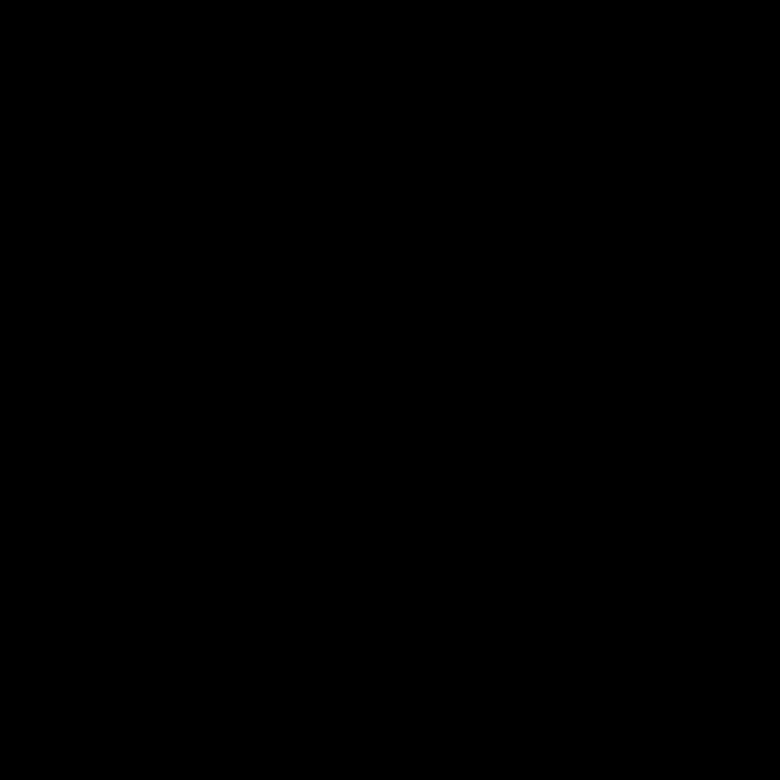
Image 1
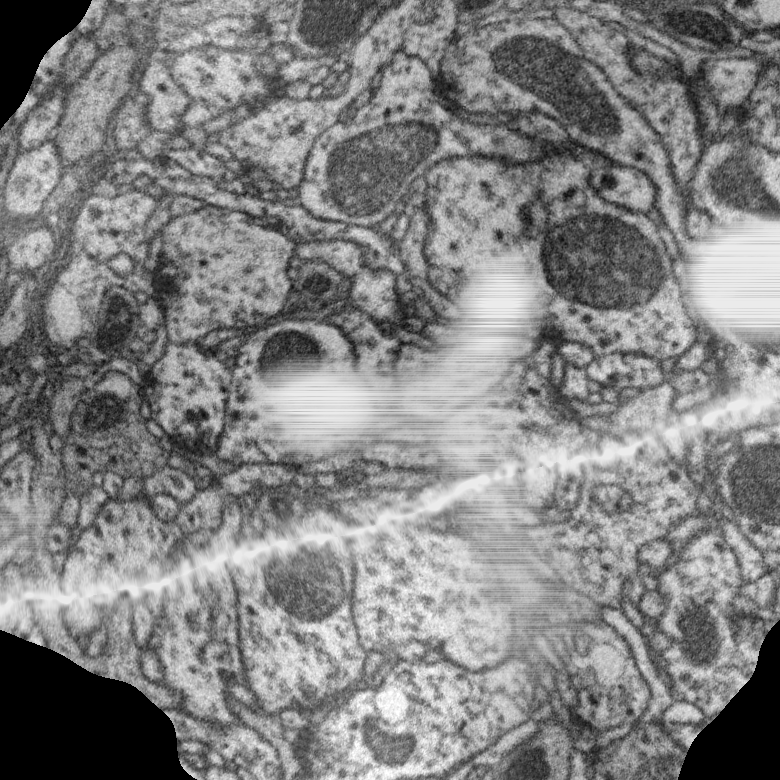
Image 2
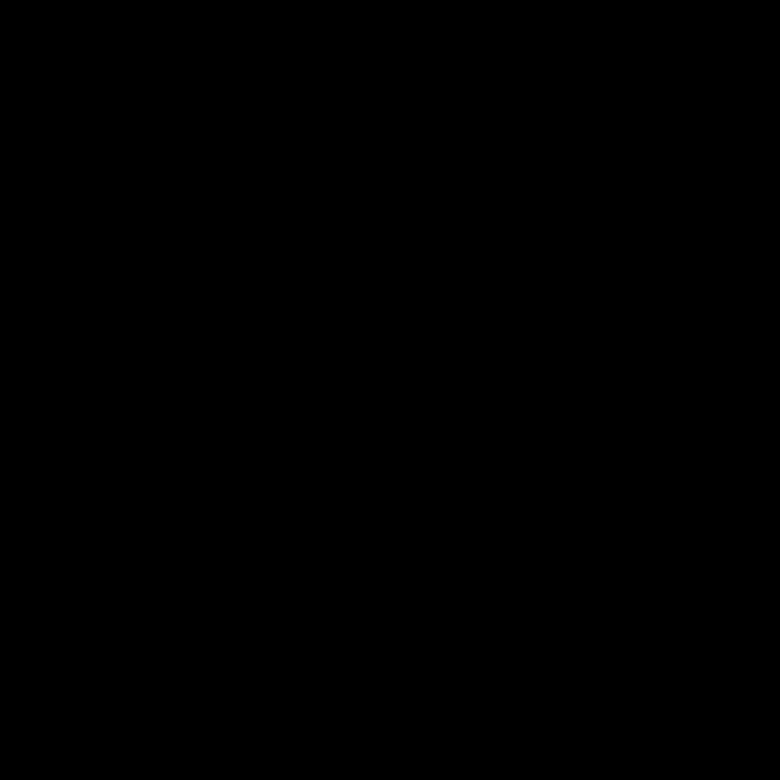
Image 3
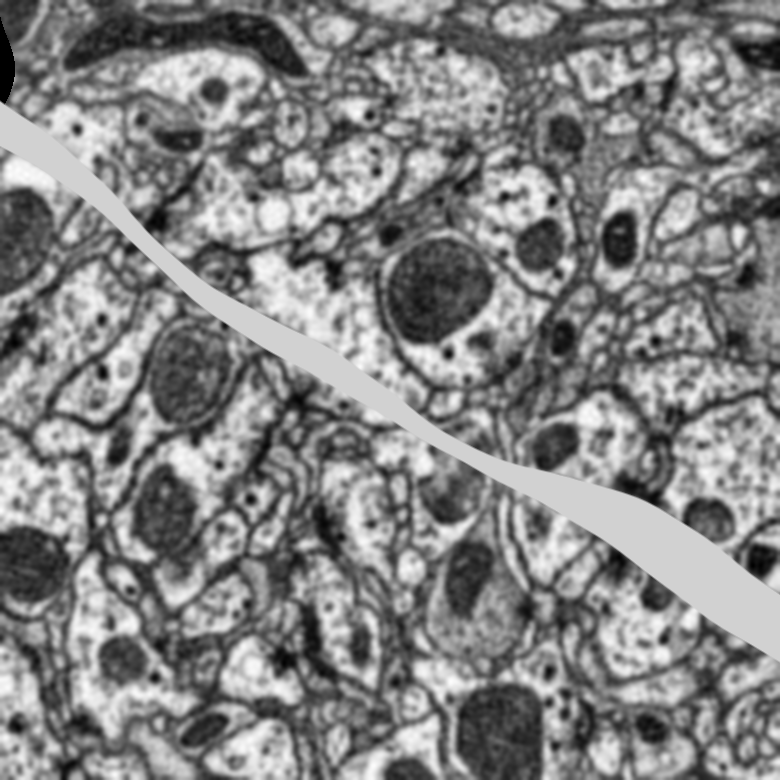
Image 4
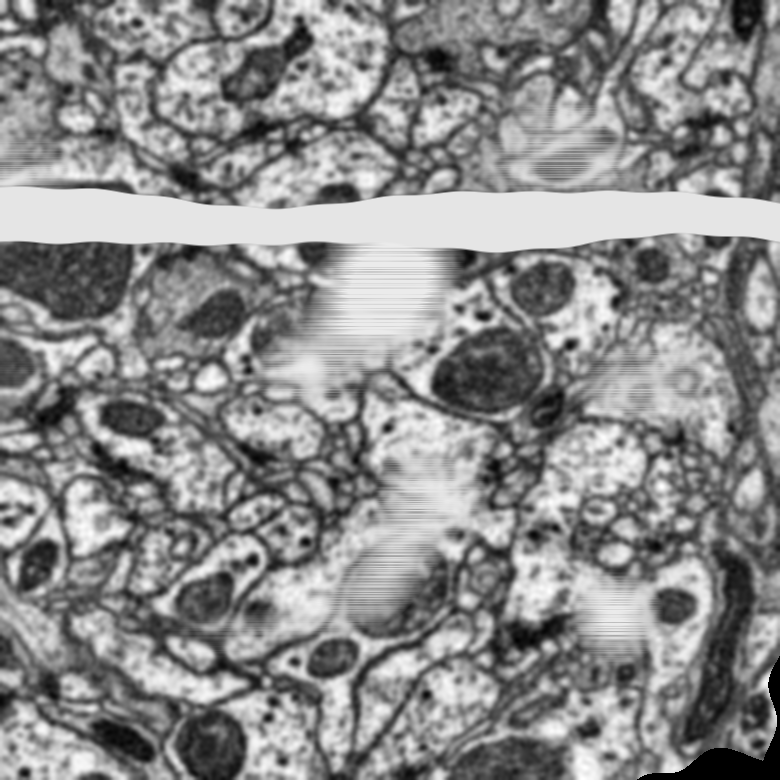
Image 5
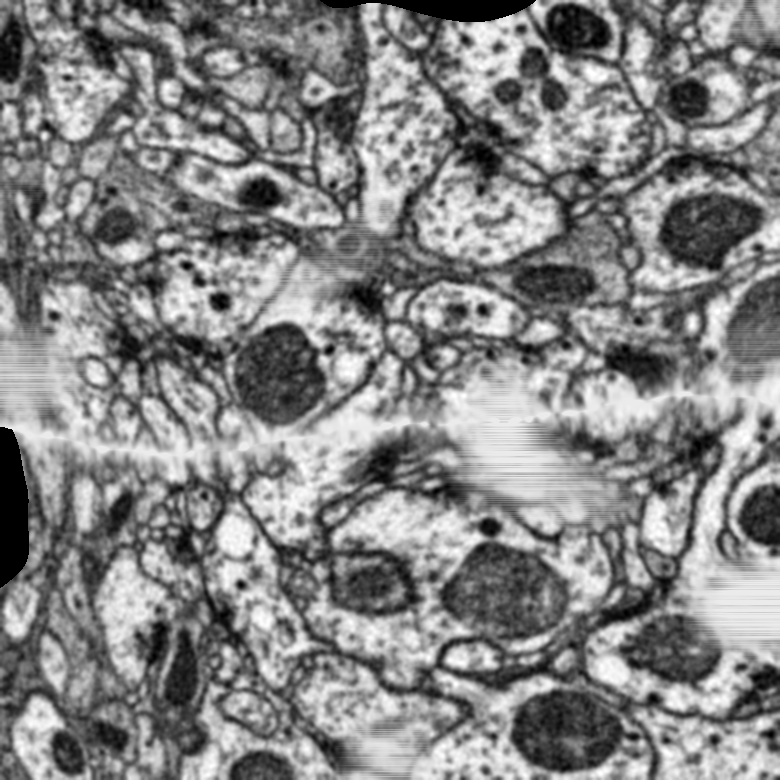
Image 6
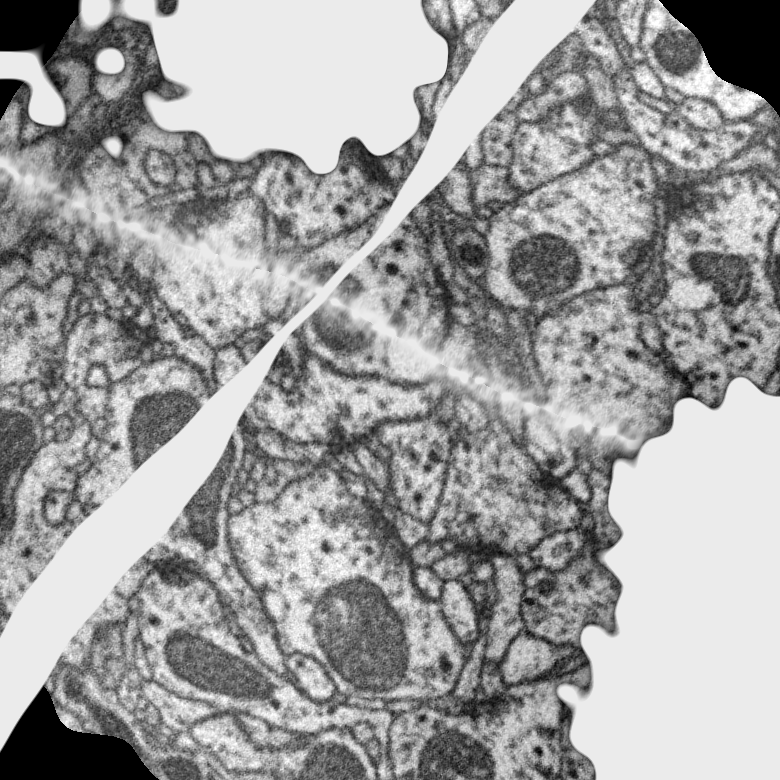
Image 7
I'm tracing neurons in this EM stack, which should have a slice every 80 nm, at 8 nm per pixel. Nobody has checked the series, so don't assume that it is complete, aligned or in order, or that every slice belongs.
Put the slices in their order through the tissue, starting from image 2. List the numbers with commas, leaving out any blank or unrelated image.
2, 7, 6, 4, 5

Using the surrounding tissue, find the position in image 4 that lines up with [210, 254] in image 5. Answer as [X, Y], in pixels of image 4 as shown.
[523, 589]

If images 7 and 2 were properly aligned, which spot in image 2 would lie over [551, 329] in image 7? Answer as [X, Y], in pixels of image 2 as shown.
[360, 556]

